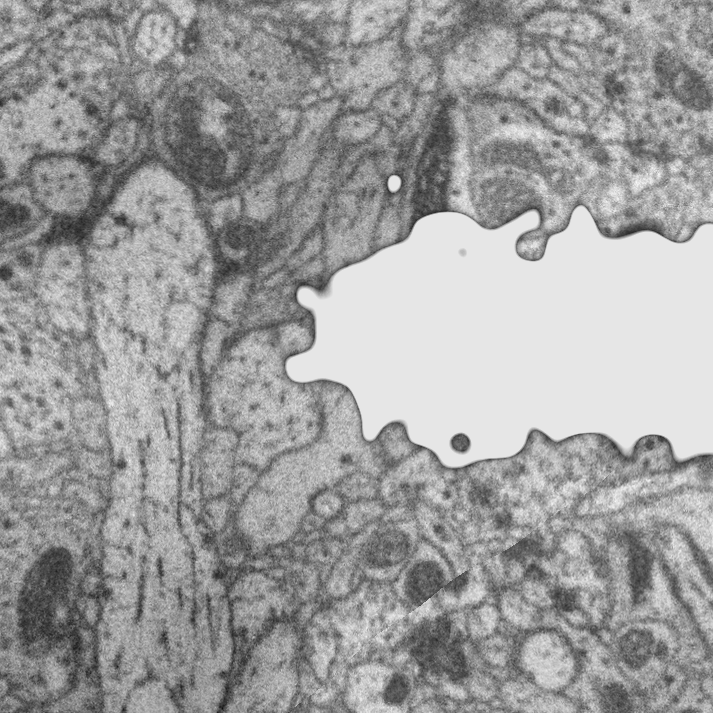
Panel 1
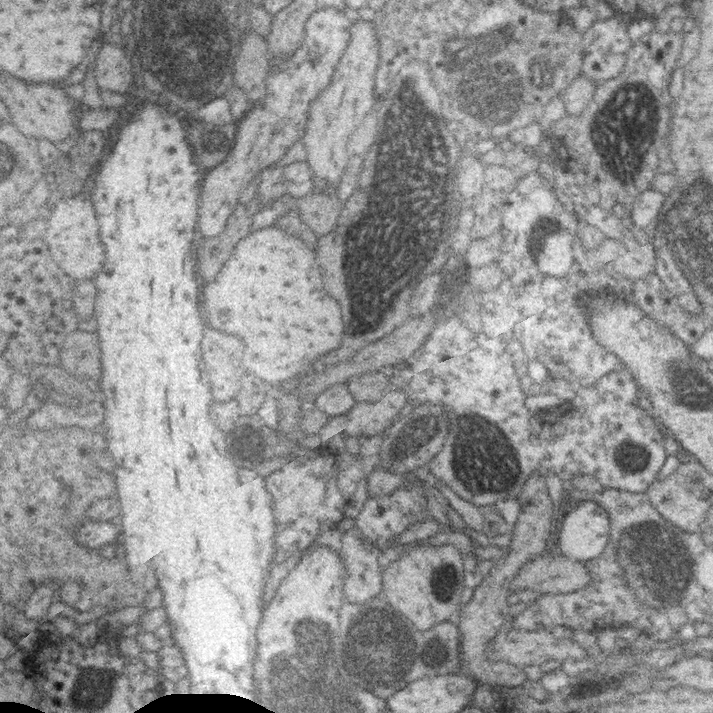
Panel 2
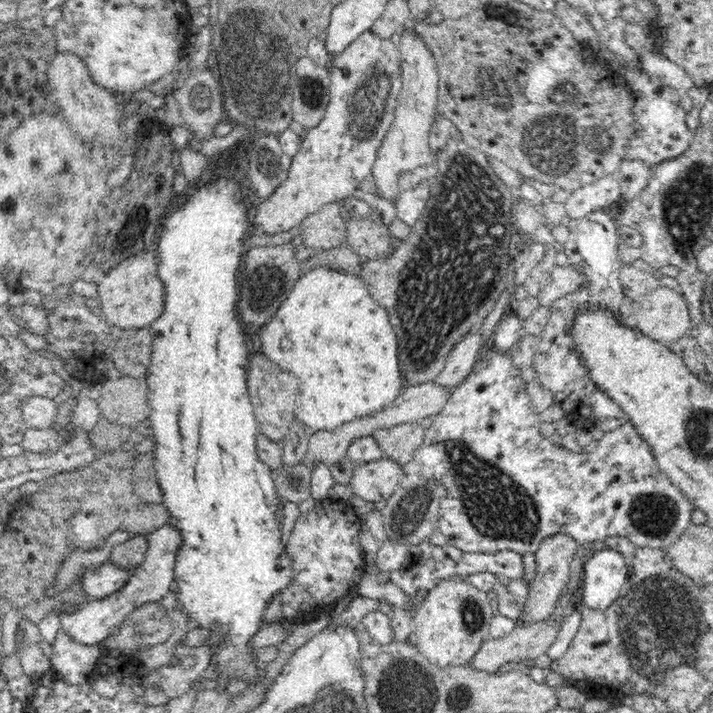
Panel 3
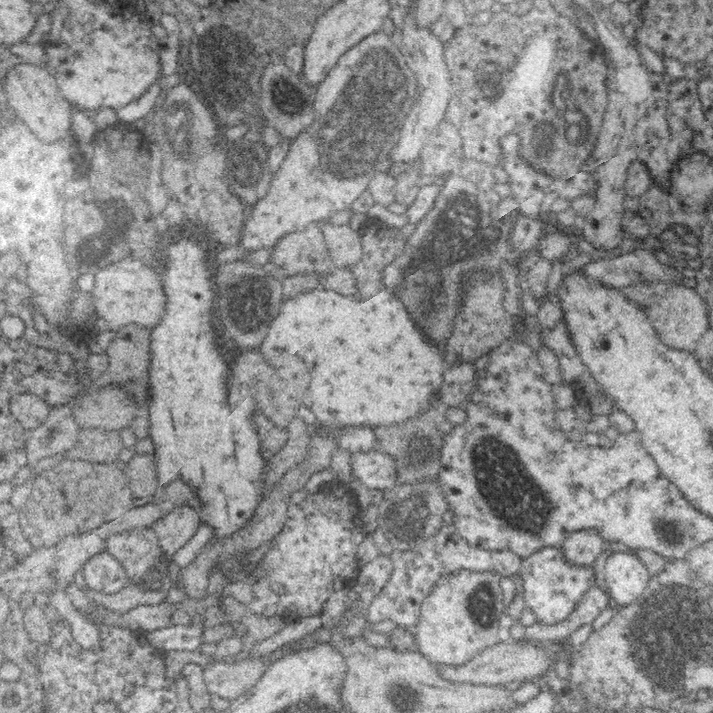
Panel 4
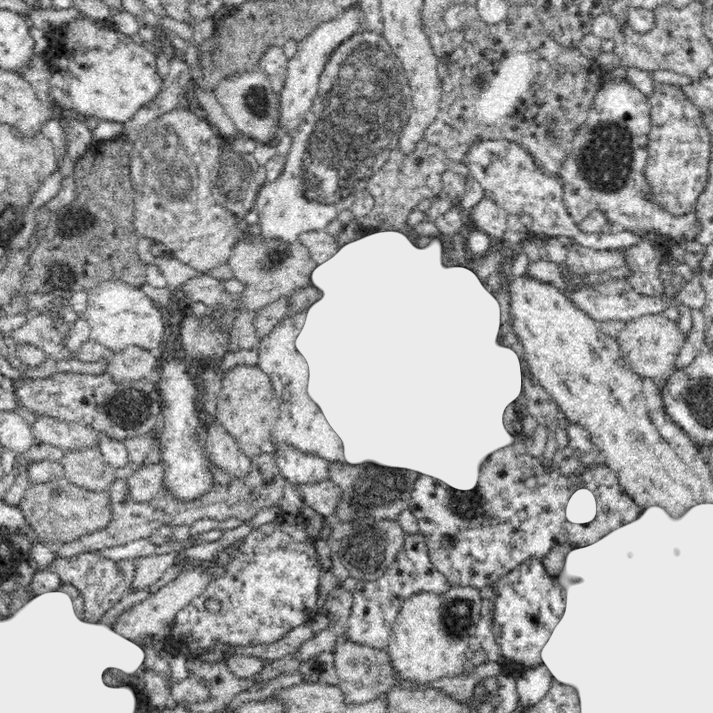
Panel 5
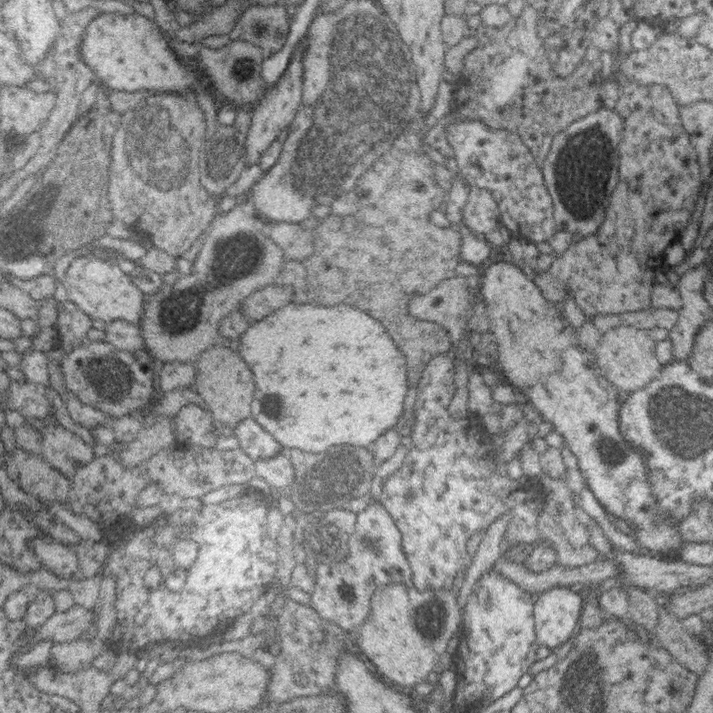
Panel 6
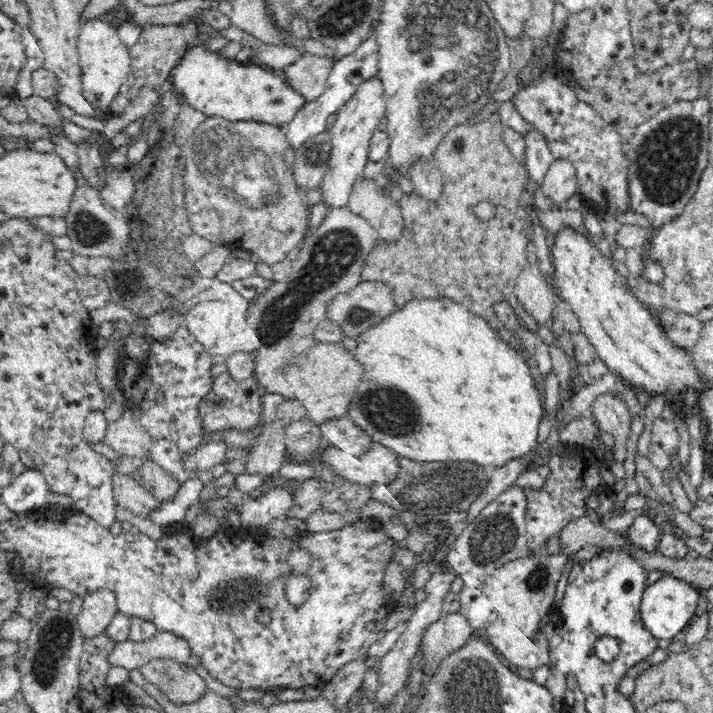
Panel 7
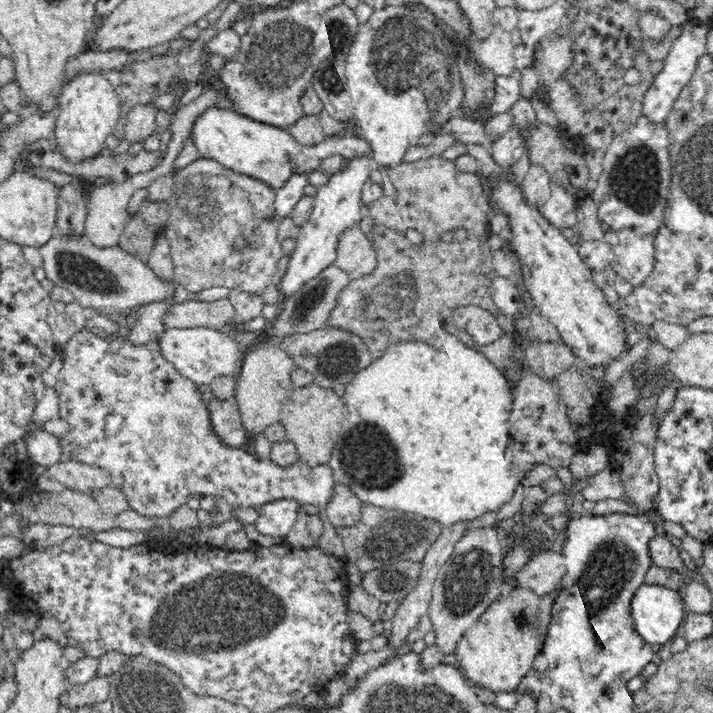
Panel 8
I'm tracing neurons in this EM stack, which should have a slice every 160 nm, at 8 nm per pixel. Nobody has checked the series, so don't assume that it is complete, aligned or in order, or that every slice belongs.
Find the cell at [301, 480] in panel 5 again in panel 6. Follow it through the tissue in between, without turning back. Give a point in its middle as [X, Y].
[261, 445]

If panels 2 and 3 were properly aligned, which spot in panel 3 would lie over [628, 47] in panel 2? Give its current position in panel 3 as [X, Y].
[695, 123]

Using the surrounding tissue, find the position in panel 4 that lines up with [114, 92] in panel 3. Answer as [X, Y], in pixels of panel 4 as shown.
[87, 117]

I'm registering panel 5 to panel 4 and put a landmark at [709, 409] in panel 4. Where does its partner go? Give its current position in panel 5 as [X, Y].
[678, 440]

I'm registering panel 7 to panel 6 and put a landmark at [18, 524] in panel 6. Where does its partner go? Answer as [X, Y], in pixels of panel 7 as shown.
[129, 550]

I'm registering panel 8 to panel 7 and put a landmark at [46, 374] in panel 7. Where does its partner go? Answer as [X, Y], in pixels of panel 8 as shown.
[9, 406]

